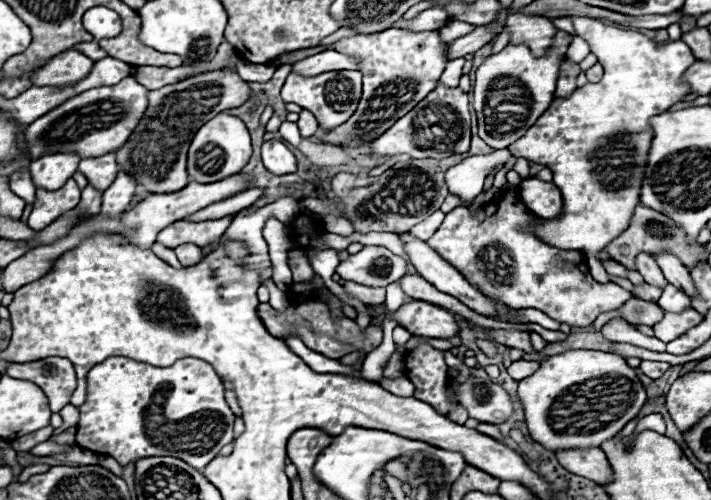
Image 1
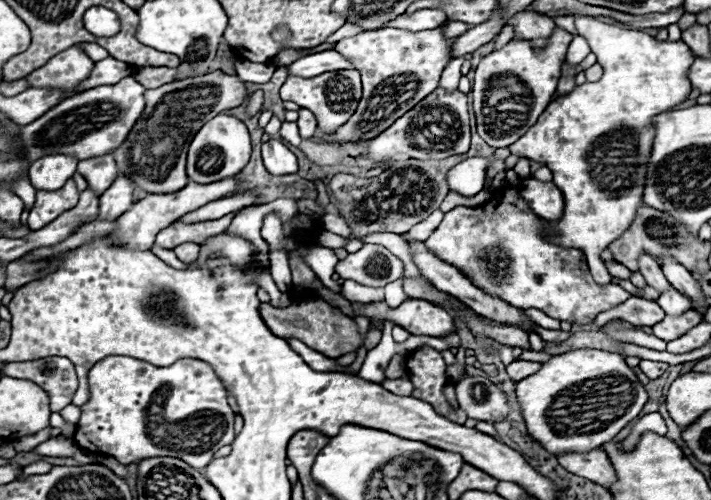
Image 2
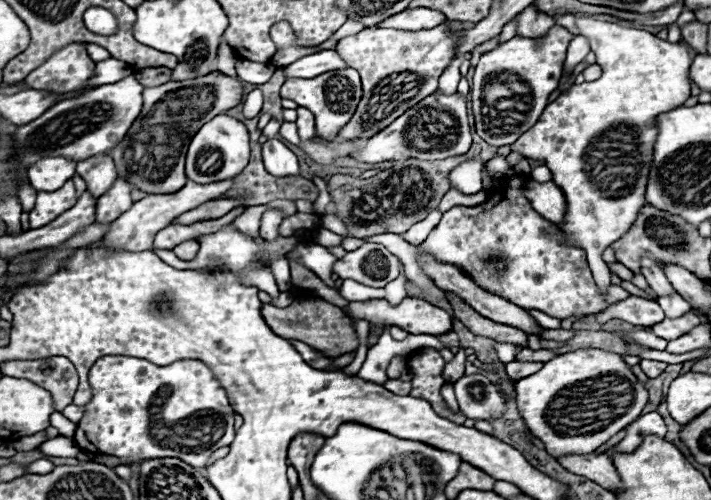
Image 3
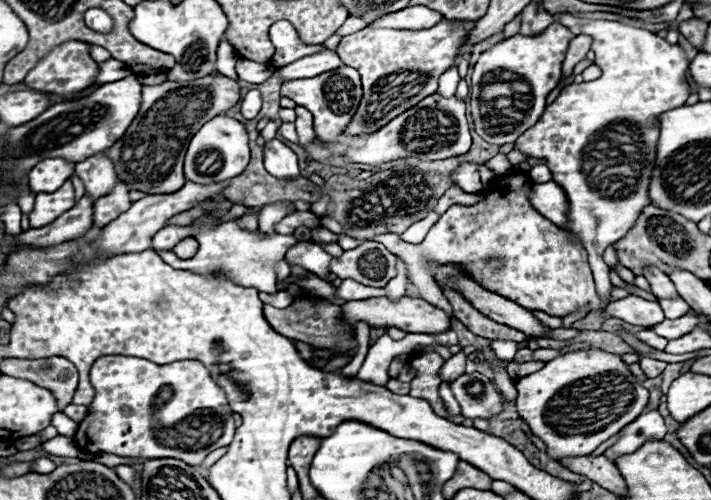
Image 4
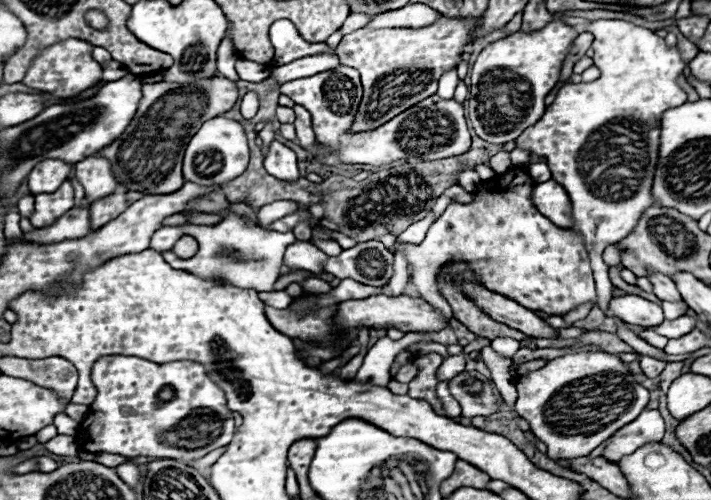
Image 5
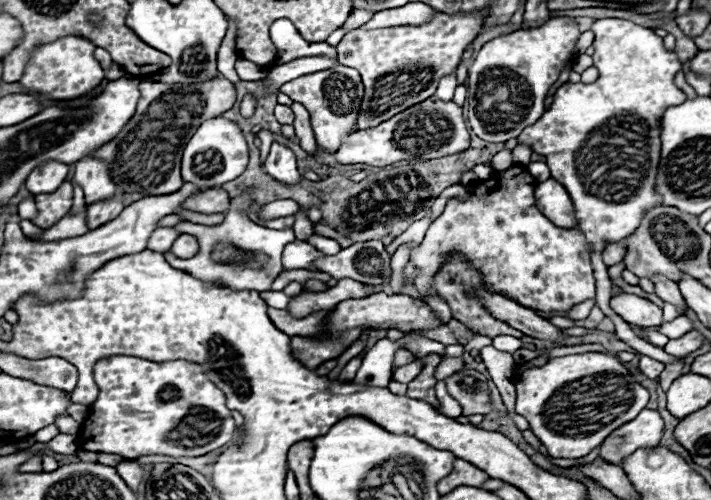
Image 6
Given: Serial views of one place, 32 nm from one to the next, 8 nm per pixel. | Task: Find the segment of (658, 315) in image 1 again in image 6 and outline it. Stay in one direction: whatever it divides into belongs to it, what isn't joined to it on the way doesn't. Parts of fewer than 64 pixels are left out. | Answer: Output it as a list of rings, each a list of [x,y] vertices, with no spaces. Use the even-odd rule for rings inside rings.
[[[616,294],[610,300],[610,308],[622,316],[628,324],[634,326],[660,326],[662,324],[662,308],[658,308],[654,302],[640,298],[636,294]]]

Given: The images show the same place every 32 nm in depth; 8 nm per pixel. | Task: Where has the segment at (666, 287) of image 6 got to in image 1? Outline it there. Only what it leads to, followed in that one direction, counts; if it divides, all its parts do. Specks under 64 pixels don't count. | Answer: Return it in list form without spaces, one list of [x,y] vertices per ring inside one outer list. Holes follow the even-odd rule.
[[[640,254],[636,258],[636,270],[644,276],[644,280],[652,286],[658,286],[658,288],[666,288],[668,282],[664,280],[664,274],[660,272],[654,256],[648,256],[648,254]]]

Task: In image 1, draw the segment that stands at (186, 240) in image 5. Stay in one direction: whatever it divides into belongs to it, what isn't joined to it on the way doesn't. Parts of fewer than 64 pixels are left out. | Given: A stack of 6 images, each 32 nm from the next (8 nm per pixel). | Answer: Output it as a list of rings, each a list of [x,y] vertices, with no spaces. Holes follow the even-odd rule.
[[[180,244],[174,252],[184,266],[192,266],[192,264],[200,262],[200,256],[202,256],[202,252],[196,244]]]

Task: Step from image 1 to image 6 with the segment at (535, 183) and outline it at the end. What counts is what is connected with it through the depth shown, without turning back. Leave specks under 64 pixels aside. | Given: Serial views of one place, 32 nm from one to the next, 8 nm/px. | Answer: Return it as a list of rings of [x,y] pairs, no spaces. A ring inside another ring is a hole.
[[[548,178],[536,186],[536,206],[544,216],[548,216],[554,224],[560,224],[560,228],[576,228],[576,216],[574,216],[574,204],[566,192],[566,188]]]

